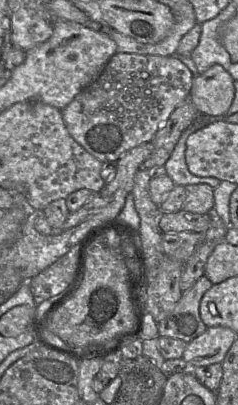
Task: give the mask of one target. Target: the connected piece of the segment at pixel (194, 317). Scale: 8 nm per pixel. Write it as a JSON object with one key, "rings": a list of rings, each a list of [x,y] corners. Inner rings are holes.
{"rings":[[[203,275],[192,287],[183,291],[172,312],[157,323],[159,337],[181,339],[189,343],[205,332],[207,326],[200,318],[199,307],[204,293],[212,285]]]}

